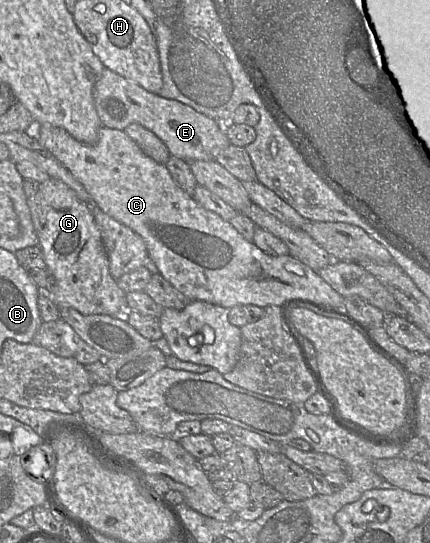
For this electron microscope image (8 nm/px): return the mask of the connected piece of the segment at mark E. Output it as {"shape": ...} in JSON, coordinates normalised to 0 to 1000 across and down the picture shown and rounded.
{"shape":[[[247,123],[219,158],[216,182],[242,234],[288,239],[307,227],[326,228],[386,267],[398,287],[435,298],[498,295],[535,267],[523,230],[509,230],[498,219],[412,184],[351,171]]]}

